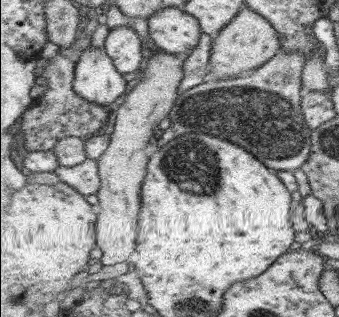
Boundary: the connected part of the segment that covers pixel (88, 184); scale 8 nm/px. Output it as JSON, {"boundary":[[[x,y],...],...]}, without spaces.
{"boundary":[[[90,157],[86,162],[73,167],[61,165],[54,172],[62,182],[85,196],[97,195],[100,191],[101,177],[99,176],[98,159]]]}

